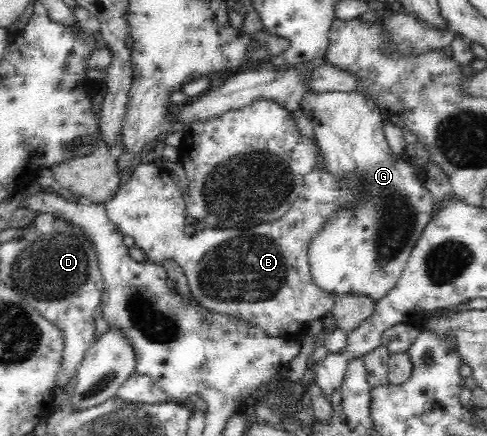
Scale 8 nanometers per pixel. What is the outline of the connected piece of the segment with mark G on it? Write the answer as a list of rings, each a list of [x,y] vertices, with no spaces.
[[[305,92],[299,108],[311,119],[321,168],[334,176],[349,176],[350,185],[355,185],[355,190],[361,194],[353,213],[340,211],[326,221],[312,239],[308,256],[313,279],[325,294],[332,294],[334,298],[339,295],[362,295],[376,304],[400,278],[416,240],[435,215],[436,202],[424,182],[414,176],[409,157],[404,154],[404,158],[400,159],[388,148],[382,113],[372,99],[360,92]]]

